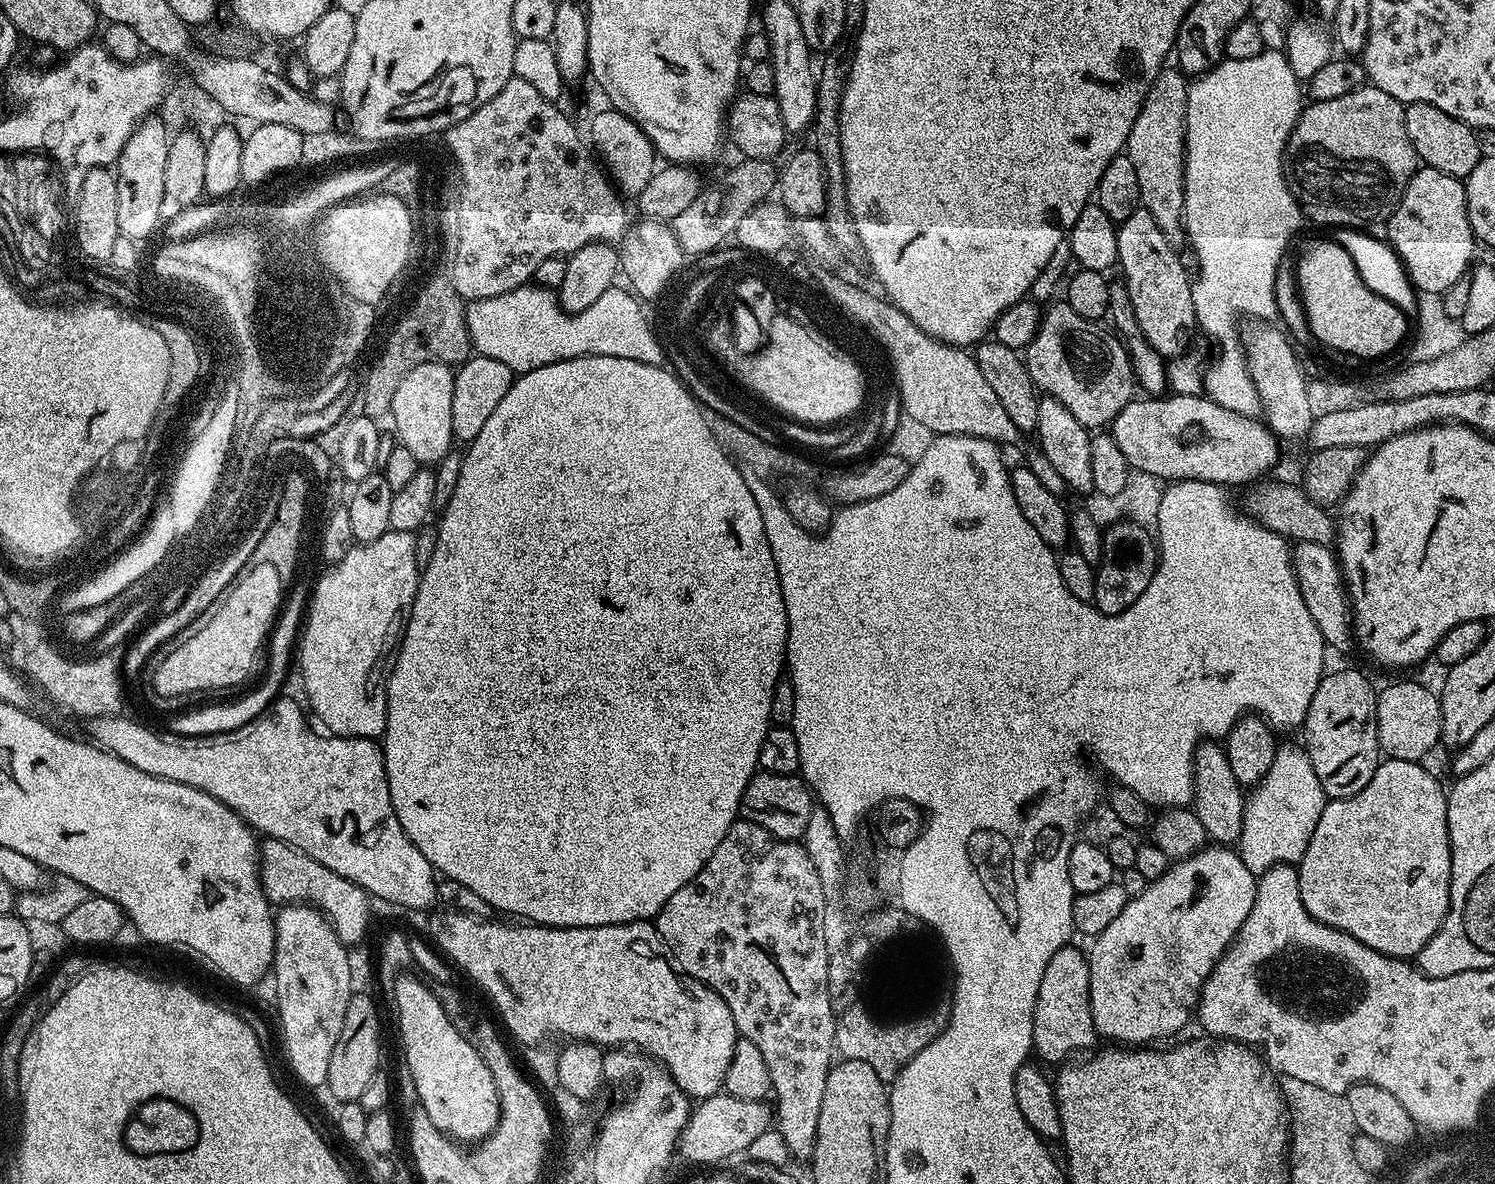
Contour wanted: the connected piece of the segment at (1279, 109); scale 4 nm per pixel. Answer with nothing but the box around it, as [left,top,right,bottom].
[1183,50,1302,414]

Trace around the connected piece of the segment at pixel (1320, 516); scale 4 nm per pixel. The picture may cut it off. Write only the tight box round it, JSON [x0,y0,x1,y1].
[1243,480,1338,545]

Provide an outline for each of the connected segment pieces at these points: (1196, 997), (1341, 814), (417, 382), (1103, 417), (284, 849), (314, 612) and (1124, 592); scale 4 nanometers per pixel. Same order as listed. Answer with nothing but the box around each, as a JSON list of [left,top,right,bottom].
[[1087,846,1257,1046],[1298,758,1452,960],[390,360,454,466],[1026,302,1138,430],[258,839,372,946],[300,531,420,740],[1094,520,1158,616]]

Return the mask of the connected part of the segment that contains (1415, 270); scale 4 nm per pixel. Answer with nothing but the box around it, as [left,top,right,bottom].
[1386,166,1478,294]

